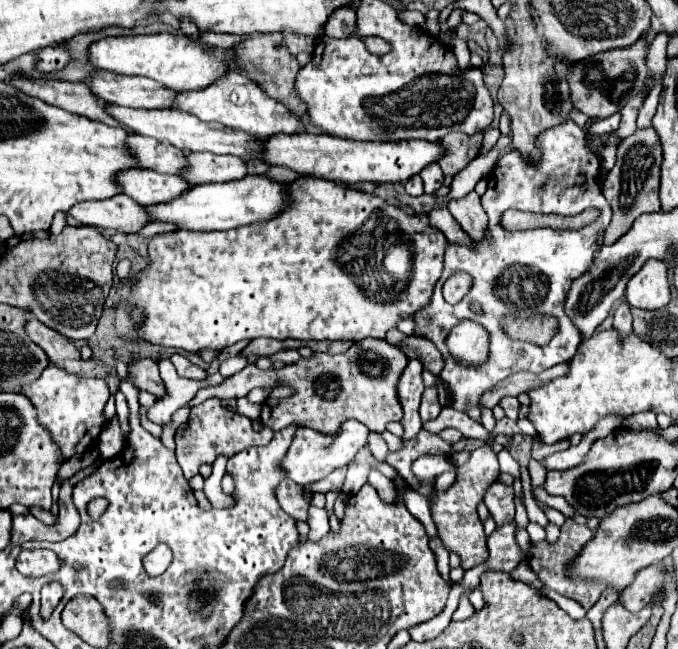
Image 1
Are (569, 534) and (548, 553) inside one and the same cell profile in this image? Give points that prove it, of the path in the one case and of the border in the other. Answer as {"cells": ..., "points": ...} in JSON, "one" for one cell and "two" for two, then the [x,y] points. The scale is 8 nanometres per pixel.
{"cells":"one","points":[[560,545]]}

